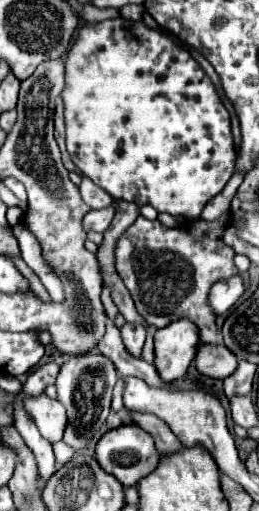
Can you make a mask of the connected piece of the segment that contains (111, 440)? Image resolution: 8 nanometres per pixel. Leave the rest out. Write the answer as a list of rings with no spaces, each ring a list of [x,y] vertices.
[[[121,425],[117,429],[107,431],[95,445],[95,457],[107,473],[111,473],[119,483],[123,483],[123,487],[137,485],[137,481],[149,475],[159,463],[159,453],[151,435],[137,425]]]

